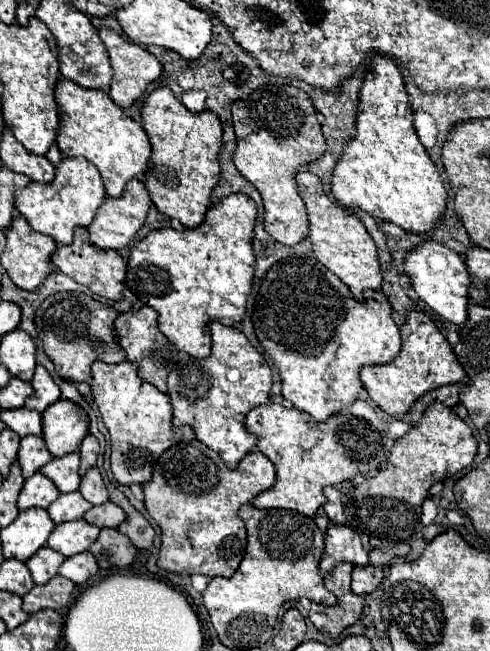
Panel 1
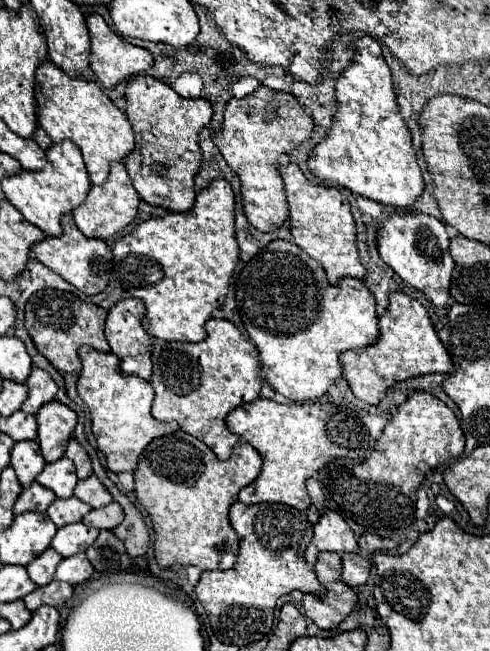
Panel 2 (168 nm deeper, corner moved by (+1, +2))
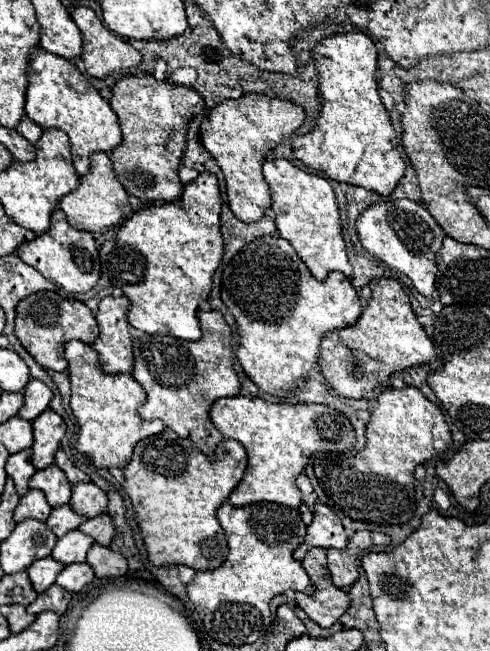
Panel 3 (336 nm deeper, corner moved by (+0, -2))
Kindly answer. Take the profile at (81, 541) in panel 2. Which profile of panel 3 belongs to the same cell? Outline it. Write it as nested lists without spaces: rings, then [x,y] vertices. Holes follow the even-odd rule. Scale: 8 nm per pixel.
[[[72,530],[66,536],[62,536],[56,544],[56,548],[52,550],[52,558],[62,562],[64,566],[74,564],[74,562],[84,562],[86,560],[86,552],[92,546],[92,538],[80,530]]]

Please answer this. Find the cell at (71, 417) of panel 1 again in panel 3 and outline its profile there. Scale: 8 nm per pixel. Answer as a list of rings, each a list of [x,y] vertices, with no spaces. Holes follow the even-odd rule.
[[[46,410],[32,422],[32,428],[34,428],[32,464],[36,470],[44,470],[54,464],[54,454],[66,432],[66,424],[54,410]]]

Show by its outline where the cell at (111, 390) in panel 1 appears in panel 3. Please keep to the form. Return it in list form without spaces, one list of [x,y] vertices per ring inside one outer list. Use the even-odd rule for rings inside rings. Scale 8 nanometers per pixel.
[[[70,340],[64,344],[64,358],[68,362],[68,376],[72,386],[70,408],[78,420],[78,440],[74,448],[84,454],[96,468],[118,466],[124,468],[132,456],[132,448],[142,438],[162,432],[166,426],[160,420],[146,422],[138,416],[136,408],[144,404],[144,388],[130,378],[130,374],[108,374],[100,368],[96,352],[80,342]]]

